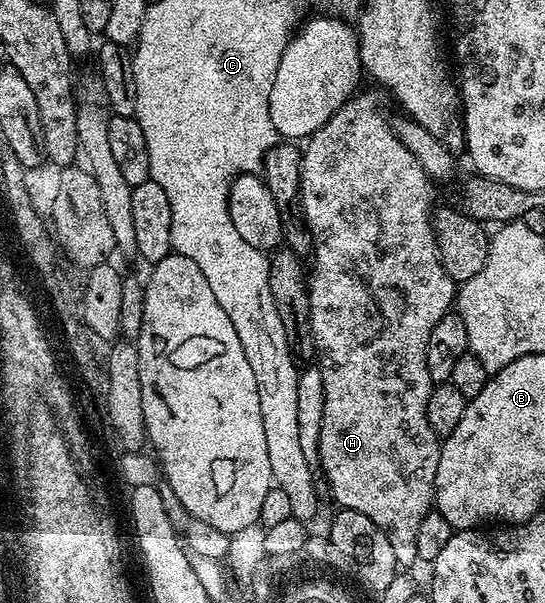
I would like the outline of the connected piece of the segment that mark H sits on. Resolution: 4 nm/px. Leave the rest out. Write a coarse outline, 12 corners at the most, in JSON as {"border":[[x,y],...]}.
{"border":[[372,91],[309,135],[320,465],[417,562],[453,310],[434,180]]}

